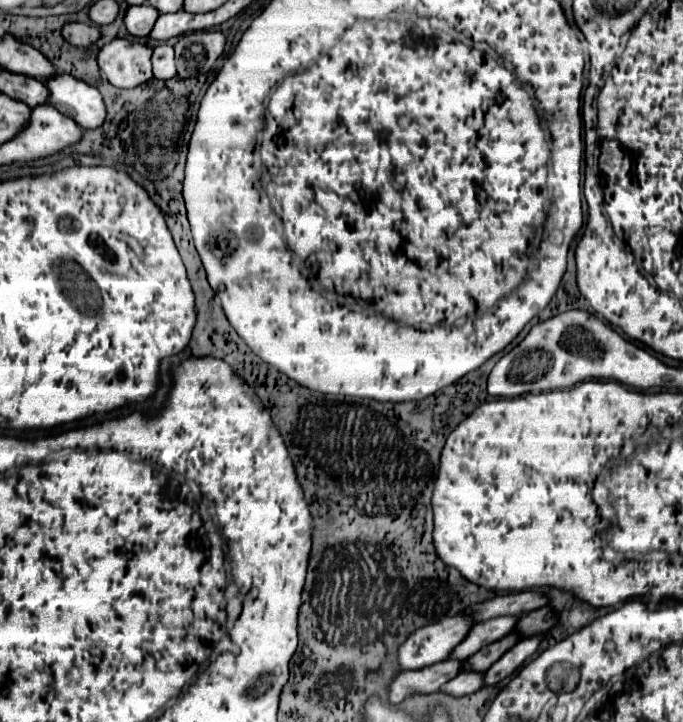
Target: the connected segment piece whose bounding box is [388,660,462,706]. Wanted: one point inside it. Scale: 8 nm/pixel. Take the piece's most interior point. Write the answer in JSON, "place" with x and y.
{"place":[407,683]}

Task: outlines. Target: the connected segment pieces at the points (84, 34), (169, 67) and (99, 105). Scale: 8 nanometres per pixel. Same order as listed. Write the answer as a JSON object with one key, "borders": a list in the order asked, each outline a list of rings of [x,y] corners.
{"borders":[[[[70,22],[66,26],[62,26],[62,36],[66,38],[66,42],[74,44],[74,46],[90,46],[100,38],[100,28],[98,26],[90,26],[90,24],[82,24],[82,22]]],[[[160,44],[160,46],[154,48],[154,54],[152,54],[152,74],[154,74],[154,78],[174,78],[176,76],[172,46]]],[[[60,70],[54,78],[46,78],[42,84],[50,90],[50,106],[72,118],[82,128],[98,128],[104,122],[104,102],[94,86],[88,86],[70,74],[62,74]]]]}

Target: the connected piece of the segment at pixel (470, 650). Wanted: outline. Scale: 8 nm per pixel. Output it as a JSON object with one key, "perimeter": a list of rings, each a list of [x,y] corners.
{"perimeter":[[[502,616],[502,618],[492,618],[488,622],[482,622],[482,624],[474,624],[470,632],[466,634],[466,638],[450,652],[448,658],[460,658],[460,660],[470,658],[470,654],[476,654],[480,648],[510,634],[516,626],[516,620],[518,618],[514,616],[506,616],[506,618]]]}

